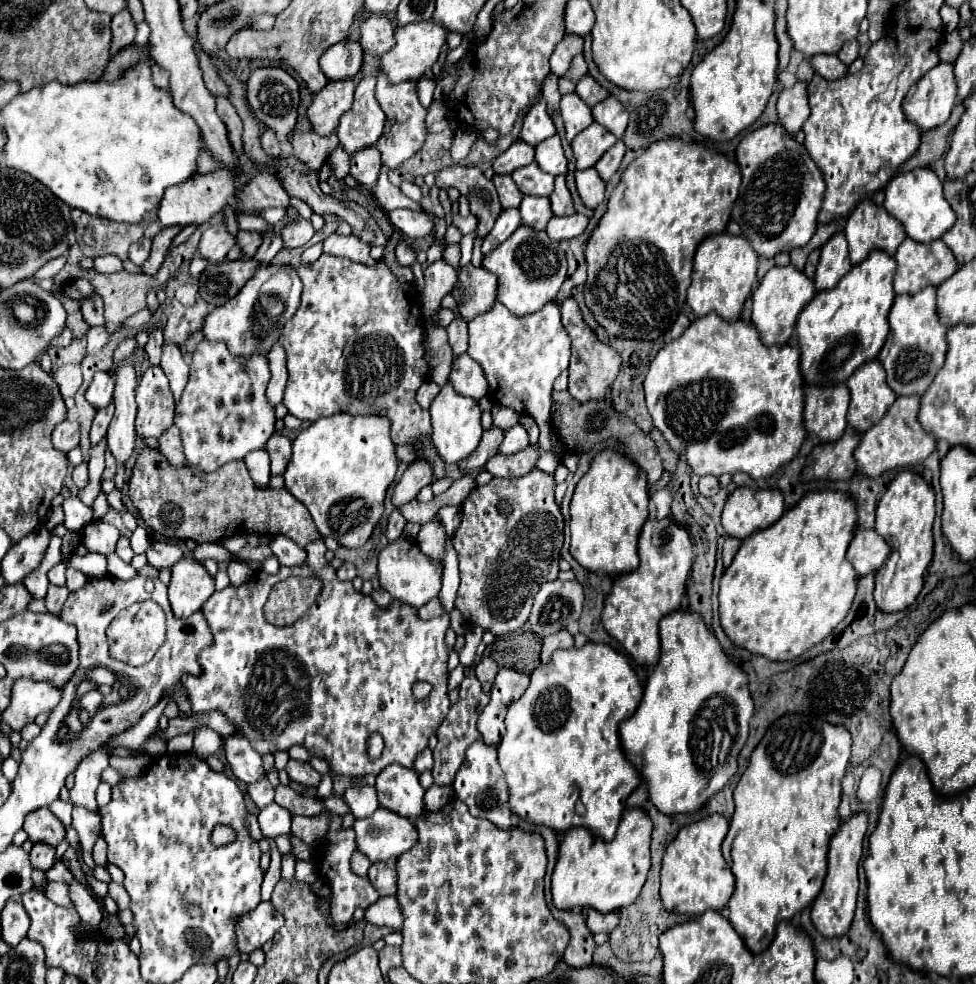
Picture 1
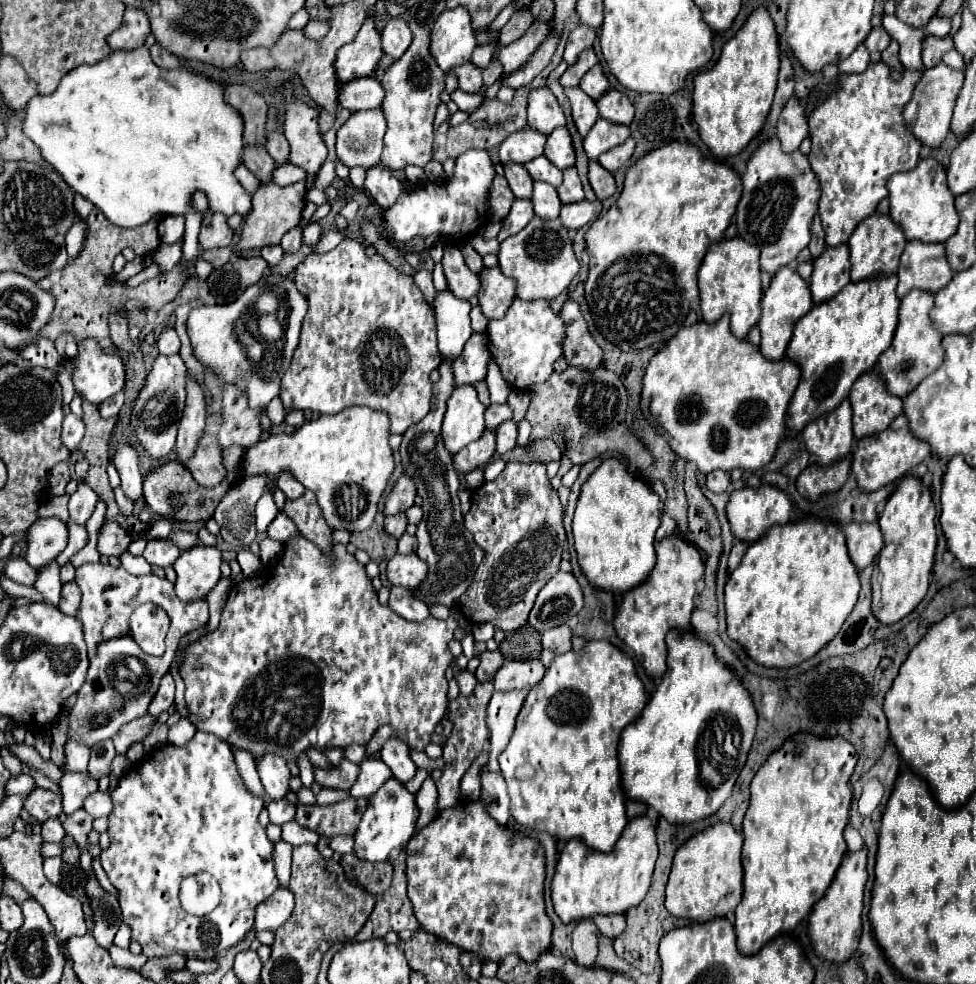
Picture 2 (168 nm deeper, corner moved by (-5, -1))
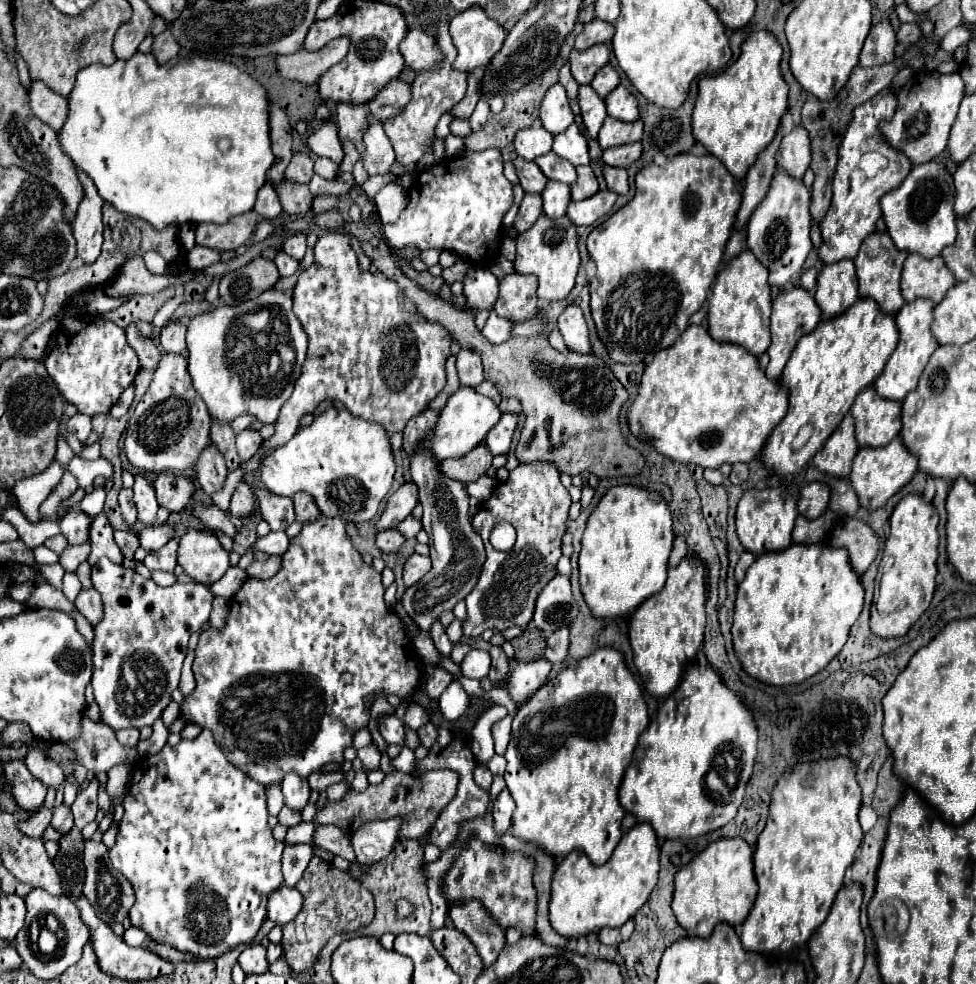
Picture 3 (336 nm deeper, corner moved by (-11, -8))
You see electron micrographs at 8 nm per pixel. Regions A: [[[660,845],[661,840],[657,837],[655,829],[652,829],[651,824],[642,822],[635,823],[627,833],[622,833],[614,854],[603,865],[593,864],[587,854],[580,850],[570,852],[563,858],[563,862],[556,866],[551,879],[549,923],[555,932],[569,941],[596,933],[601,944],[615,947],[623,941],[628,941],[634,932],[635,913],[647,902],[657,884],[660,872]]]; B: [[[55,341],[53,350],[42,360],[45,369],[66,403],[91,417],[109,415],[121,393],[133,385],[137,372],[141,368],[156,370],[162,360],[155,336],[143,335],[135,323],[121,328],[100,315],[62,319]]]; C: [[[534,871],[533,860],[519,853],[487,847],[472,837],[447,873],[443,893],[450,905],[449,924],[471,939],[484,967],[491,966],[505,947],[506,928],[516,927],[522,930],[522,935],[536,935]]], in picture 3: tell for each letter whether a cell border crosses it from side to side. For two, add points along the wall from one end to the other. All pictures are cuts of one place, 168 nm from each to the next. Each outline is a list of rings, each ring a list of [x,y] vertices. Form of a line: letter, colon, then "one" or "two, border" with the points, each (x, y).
A: two, border (632, 919), (630, 918), (617, 927), (605, 926), (597, 934)
B: two, border (126, 328), (124, 330), (126, 340), (134, 351), (141, 367)
C: two, border (450, 905), (452, 903), (464, 903), (470, 899), (480, 900), (491, 916), (505, 929)

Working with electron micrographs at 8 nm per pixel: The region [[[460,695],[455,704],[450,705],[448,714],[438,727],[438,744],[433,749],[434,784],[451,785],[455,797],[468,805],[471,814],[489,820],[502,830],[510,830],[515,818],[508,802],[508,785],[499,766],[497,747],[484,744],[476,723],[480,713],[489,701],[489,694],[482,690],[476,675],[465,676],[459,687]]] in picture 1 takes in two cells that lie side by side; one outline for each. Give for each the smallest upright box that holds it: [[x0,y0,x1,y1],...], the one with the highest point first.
[[431,674,489,784],[451,739,515,830]]

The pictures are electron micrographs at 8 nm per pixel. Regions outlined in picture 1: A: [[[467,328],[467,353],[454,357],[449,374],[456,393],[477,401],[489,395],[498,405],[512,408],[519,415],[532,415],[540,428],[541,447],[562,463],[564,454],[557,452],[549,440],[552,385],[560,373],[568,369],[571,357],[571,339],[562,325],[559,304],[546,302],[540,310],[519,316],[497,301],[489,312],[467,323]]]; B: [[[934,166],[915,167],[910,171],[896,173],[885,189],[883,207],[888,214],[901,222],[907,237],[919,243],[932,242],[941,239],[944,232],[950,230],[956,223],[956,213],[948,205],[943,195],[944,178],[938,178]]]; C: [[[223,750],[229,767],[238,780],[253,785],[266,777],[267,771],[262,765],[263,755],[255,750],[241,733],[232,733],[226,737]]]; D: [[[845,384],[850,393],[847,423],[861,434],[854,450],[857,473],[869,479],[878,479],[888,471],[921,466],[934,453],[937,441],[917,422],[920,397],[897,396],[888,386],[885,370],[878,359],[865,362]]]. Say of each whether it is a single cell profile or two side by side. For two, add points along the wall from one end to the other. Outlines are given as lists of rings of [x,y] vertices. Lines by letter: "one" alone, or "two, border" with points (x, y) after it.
A: two, border (467, 352), (481, 367), (483, 376), (488, 384), (489, 394)
B: one
C: one
D: two, border (897, 396), (879, 422), (872, 425), (861, 435)

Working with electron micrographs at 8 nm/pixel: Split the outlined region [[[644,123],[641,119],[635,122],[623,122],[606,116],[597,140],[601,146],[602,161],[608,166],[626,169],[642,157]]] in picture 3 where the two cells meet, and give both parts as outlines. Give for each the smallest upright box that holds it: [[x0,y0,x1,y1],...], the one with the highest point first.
[[597,115,644,150],[602,142,642,169]]

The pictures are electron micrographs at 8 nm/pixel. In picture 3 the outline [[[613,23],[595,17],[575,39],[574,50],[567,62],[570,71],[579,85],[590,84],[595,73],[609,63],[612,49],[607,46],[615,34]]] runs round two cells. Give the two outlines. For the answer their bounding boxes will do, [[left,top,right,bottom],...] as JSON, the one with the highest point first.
[[575,17,615,50],[567,43,612,85]]

